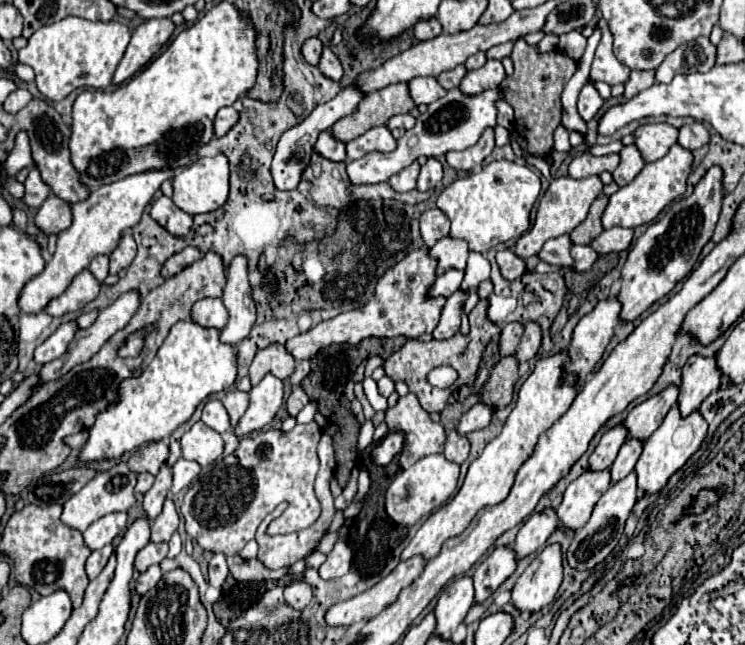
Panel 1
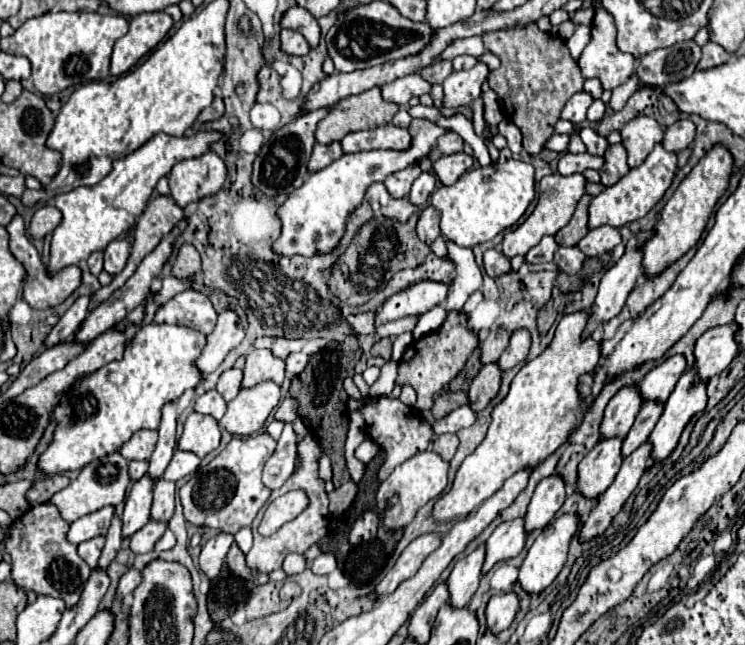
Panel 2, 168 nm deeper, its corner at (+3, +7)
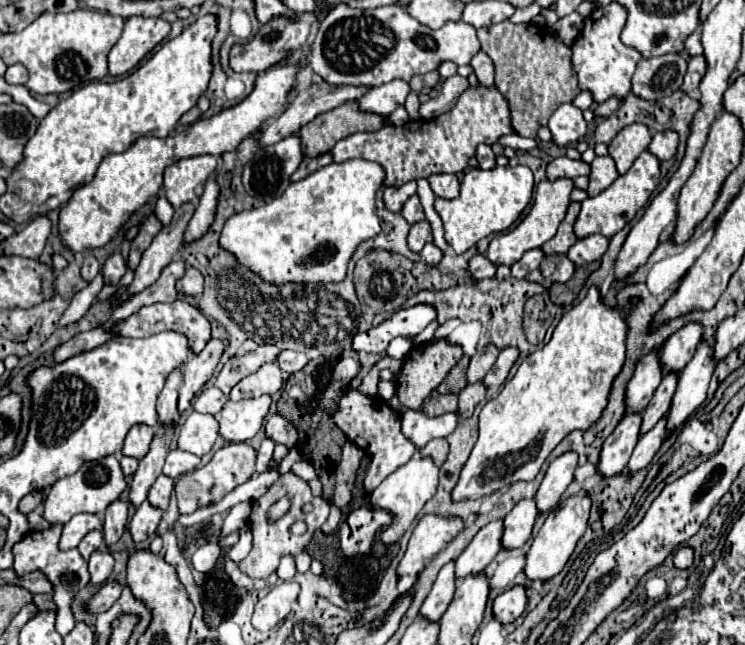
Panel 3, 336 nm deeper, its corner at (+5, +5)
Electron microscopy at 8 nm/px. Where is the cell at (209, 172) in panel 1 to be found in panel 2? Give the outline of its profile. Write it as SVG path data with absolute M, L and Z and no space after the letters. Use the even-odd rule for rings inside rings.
M214 151L176 163L168 173L170 195L180 207L218 193L224 179L226 165Z

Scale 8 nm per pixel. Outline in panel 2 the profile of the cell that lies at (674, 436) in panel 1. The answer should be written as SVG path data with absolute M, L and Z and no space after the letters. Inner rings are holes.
M692 369L686 371L668 397L664 413L660 415L656 427L648 437L648 441L652 443L652 461L660 463L676 449L684 427L694 415L706 409L706 401L706 385L696 385Z

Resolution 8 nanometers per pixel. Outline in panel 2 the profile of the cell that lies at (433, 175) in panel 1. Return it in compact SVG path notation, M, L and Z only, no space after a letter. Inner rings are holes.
M420 173L420 177L412 183L412 191L410 191L408 199L410 199L414 205L424 207L426 201L428 201L428 197L432 195L434 187L436 187L436 177L434 177L432 173Z

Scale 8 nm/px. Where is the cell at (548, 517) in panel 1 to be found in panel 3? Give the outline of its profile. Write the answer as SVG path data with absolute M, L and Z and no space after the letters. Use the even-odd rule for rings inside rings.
M568 451L550 463L546 477L536 493L536 505L540 513L546 513L558 505L562 493L574 479L576 465L578 465L578 455L574 451Z

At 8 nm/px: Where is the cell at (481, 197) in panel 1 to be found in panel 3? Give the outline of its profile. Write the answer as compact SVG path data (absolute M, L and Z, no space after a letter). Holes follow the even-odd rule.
M524 165L496 167L494 171L470 169L460 183L460 195L456 199L436 199L436 211L444 221L448 245L456 253L464 253L474 247L482 237L508 229L530 203L532 187L532 171Z

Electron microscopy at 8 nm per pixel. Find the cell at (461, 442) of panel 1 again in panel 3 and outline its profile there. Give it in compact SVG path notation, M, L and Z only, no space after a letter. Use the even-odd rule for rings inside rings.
M432 439L420 449L420 455L430 457L440 467L446 461L446 455L448 455L448 443L444 439Z

